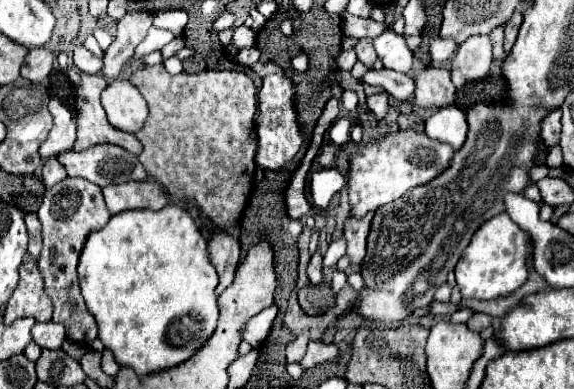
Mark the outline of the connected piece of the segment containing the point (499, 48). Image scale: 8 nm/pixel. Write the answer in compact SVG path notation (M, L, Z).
M499 26L499 28L495 28L491 34L489 34L489 38L491 38L491 42L493 42L493 56L495 56L495 60L503 60L505 58L505 52L503 52L503 30L505 30L505 26Z

